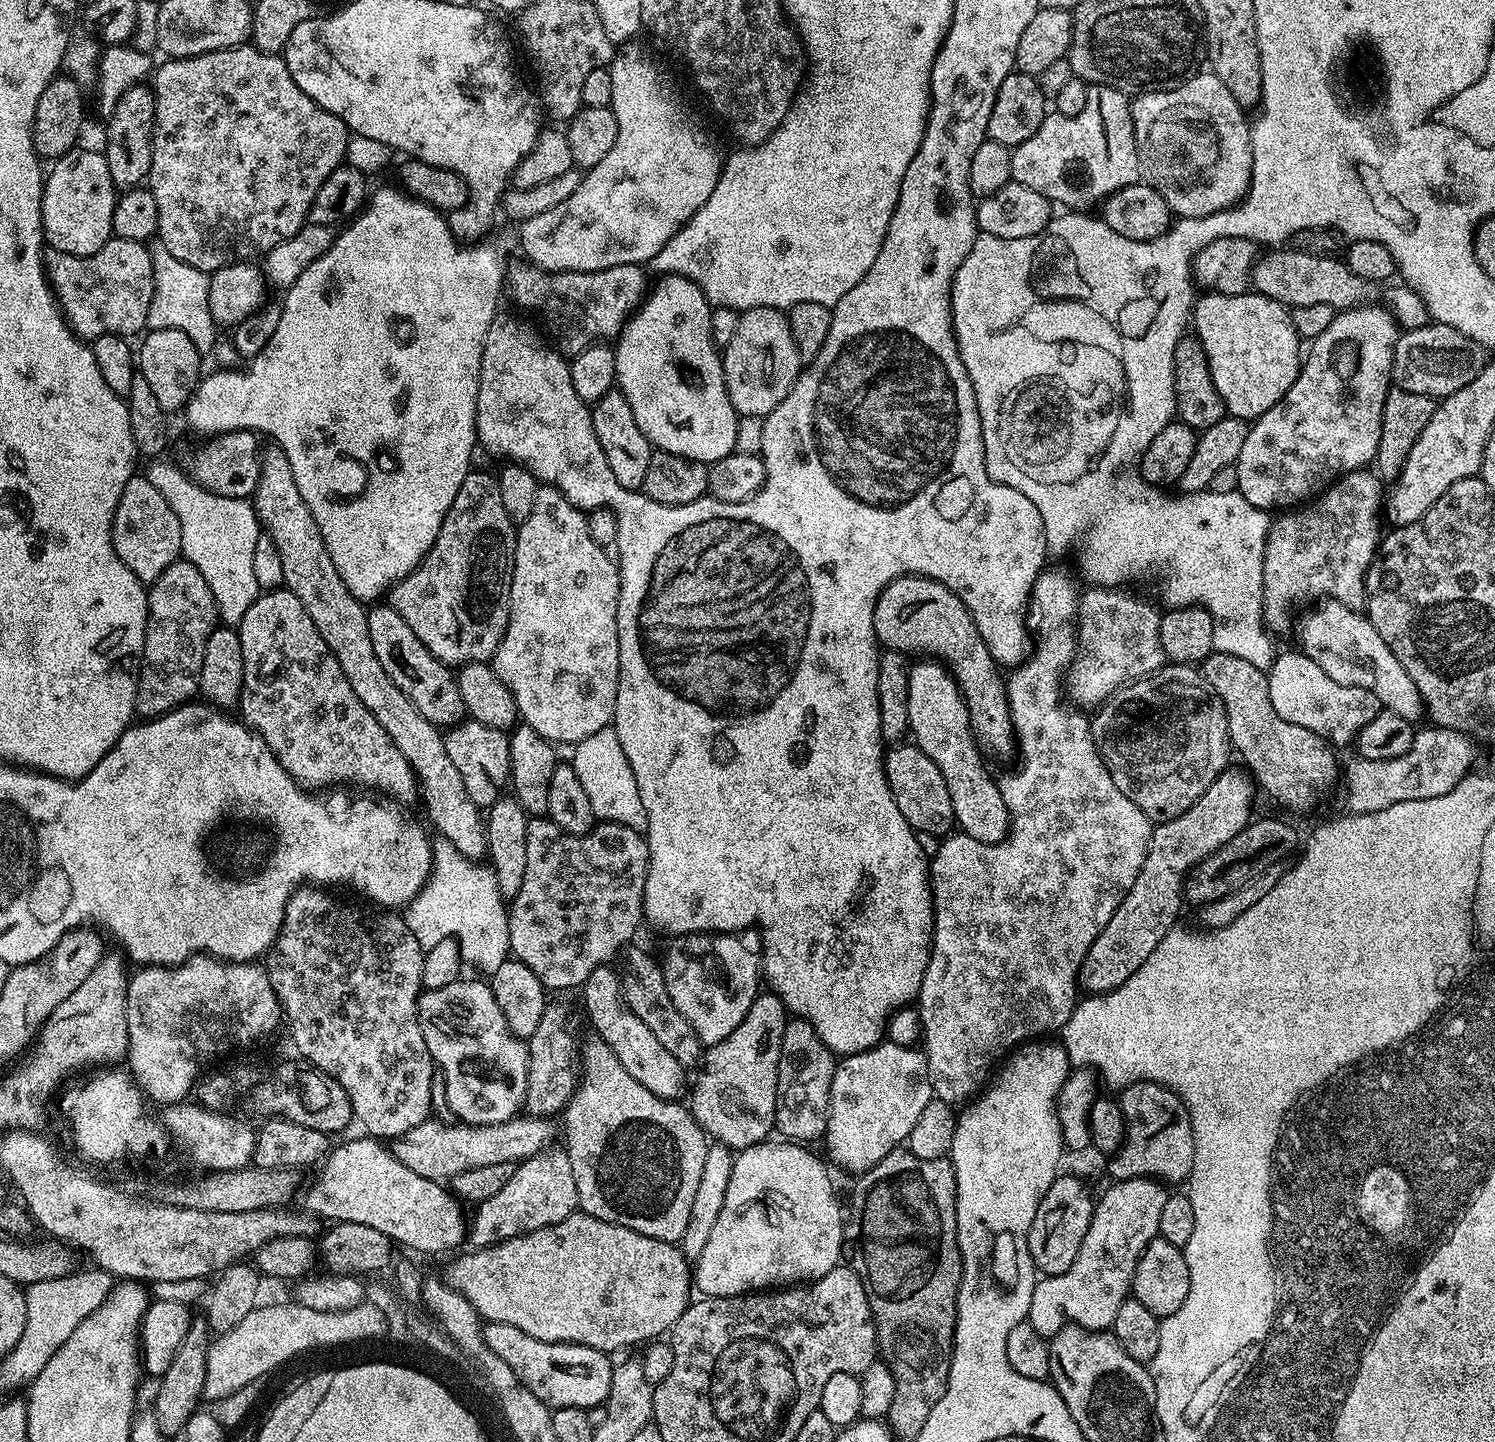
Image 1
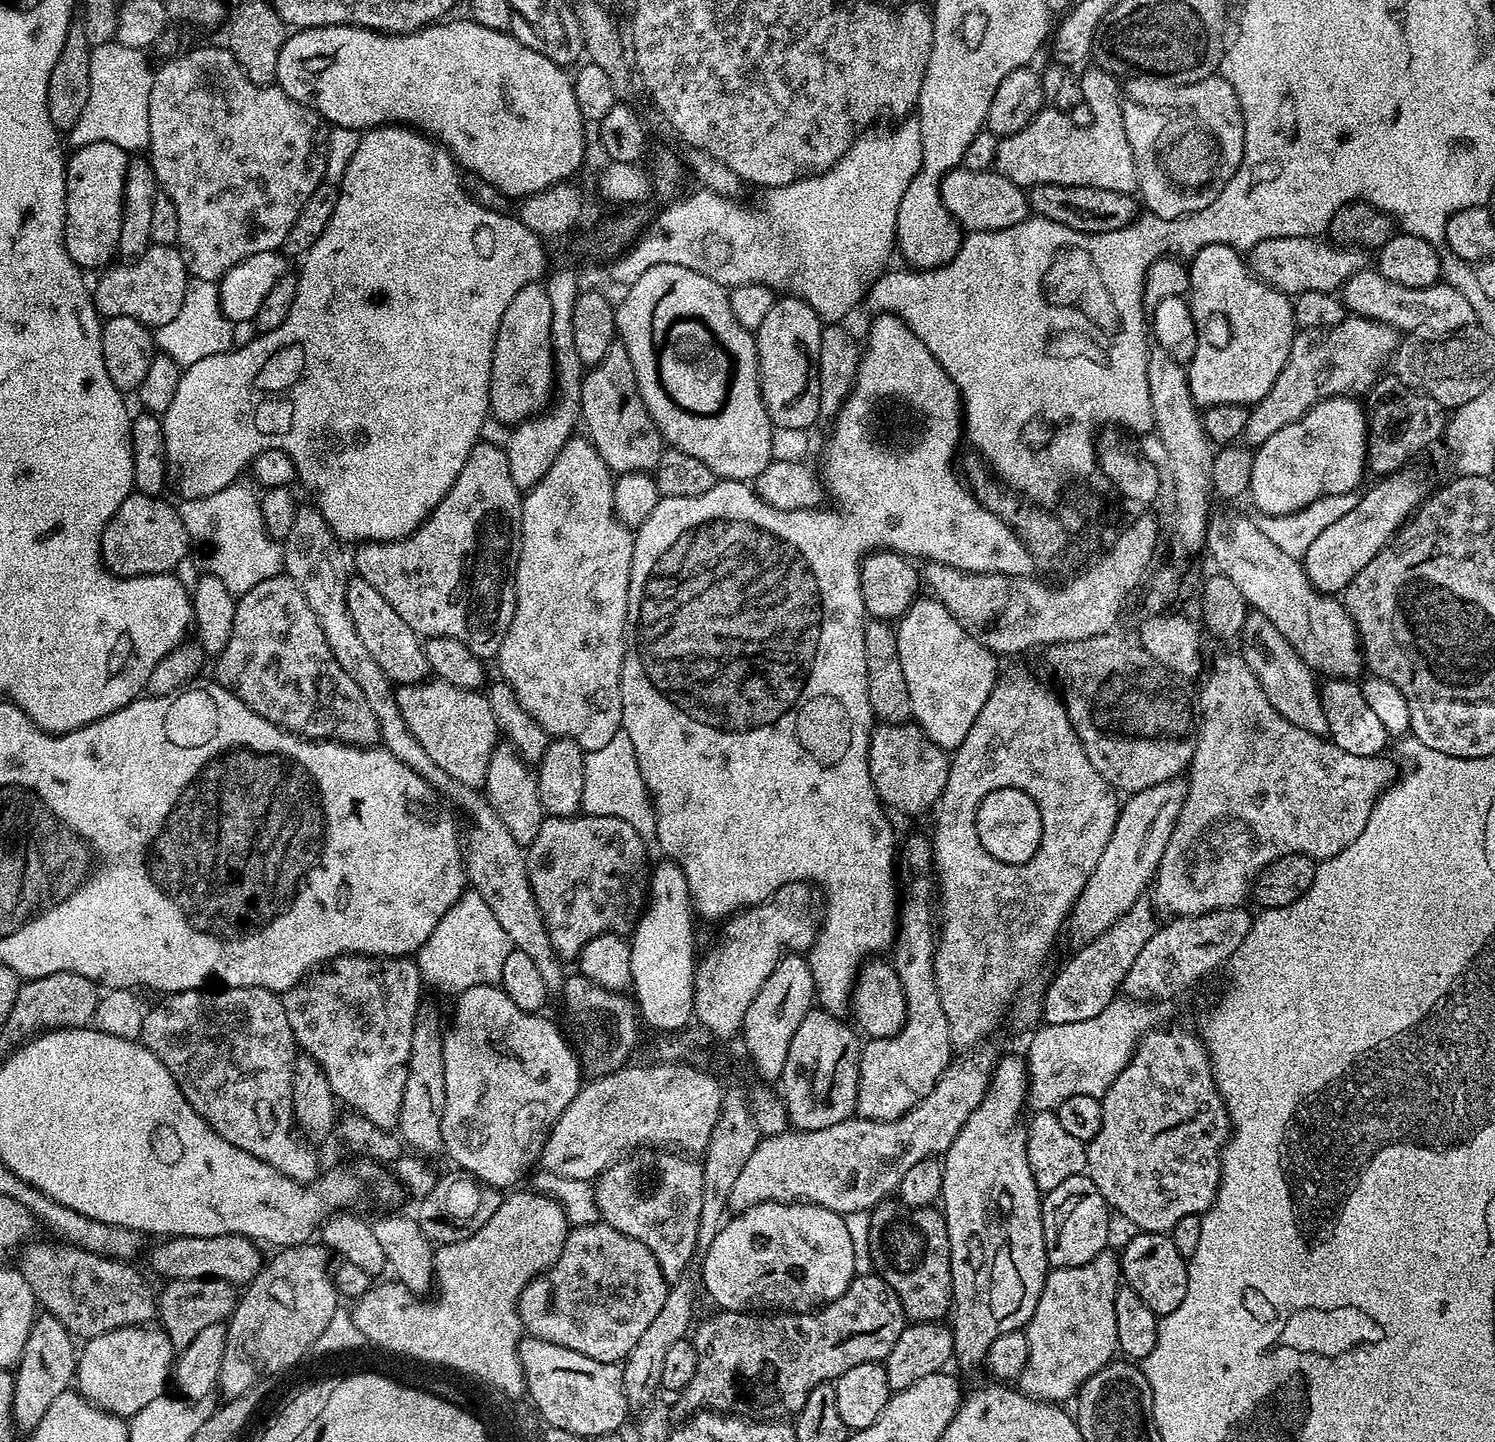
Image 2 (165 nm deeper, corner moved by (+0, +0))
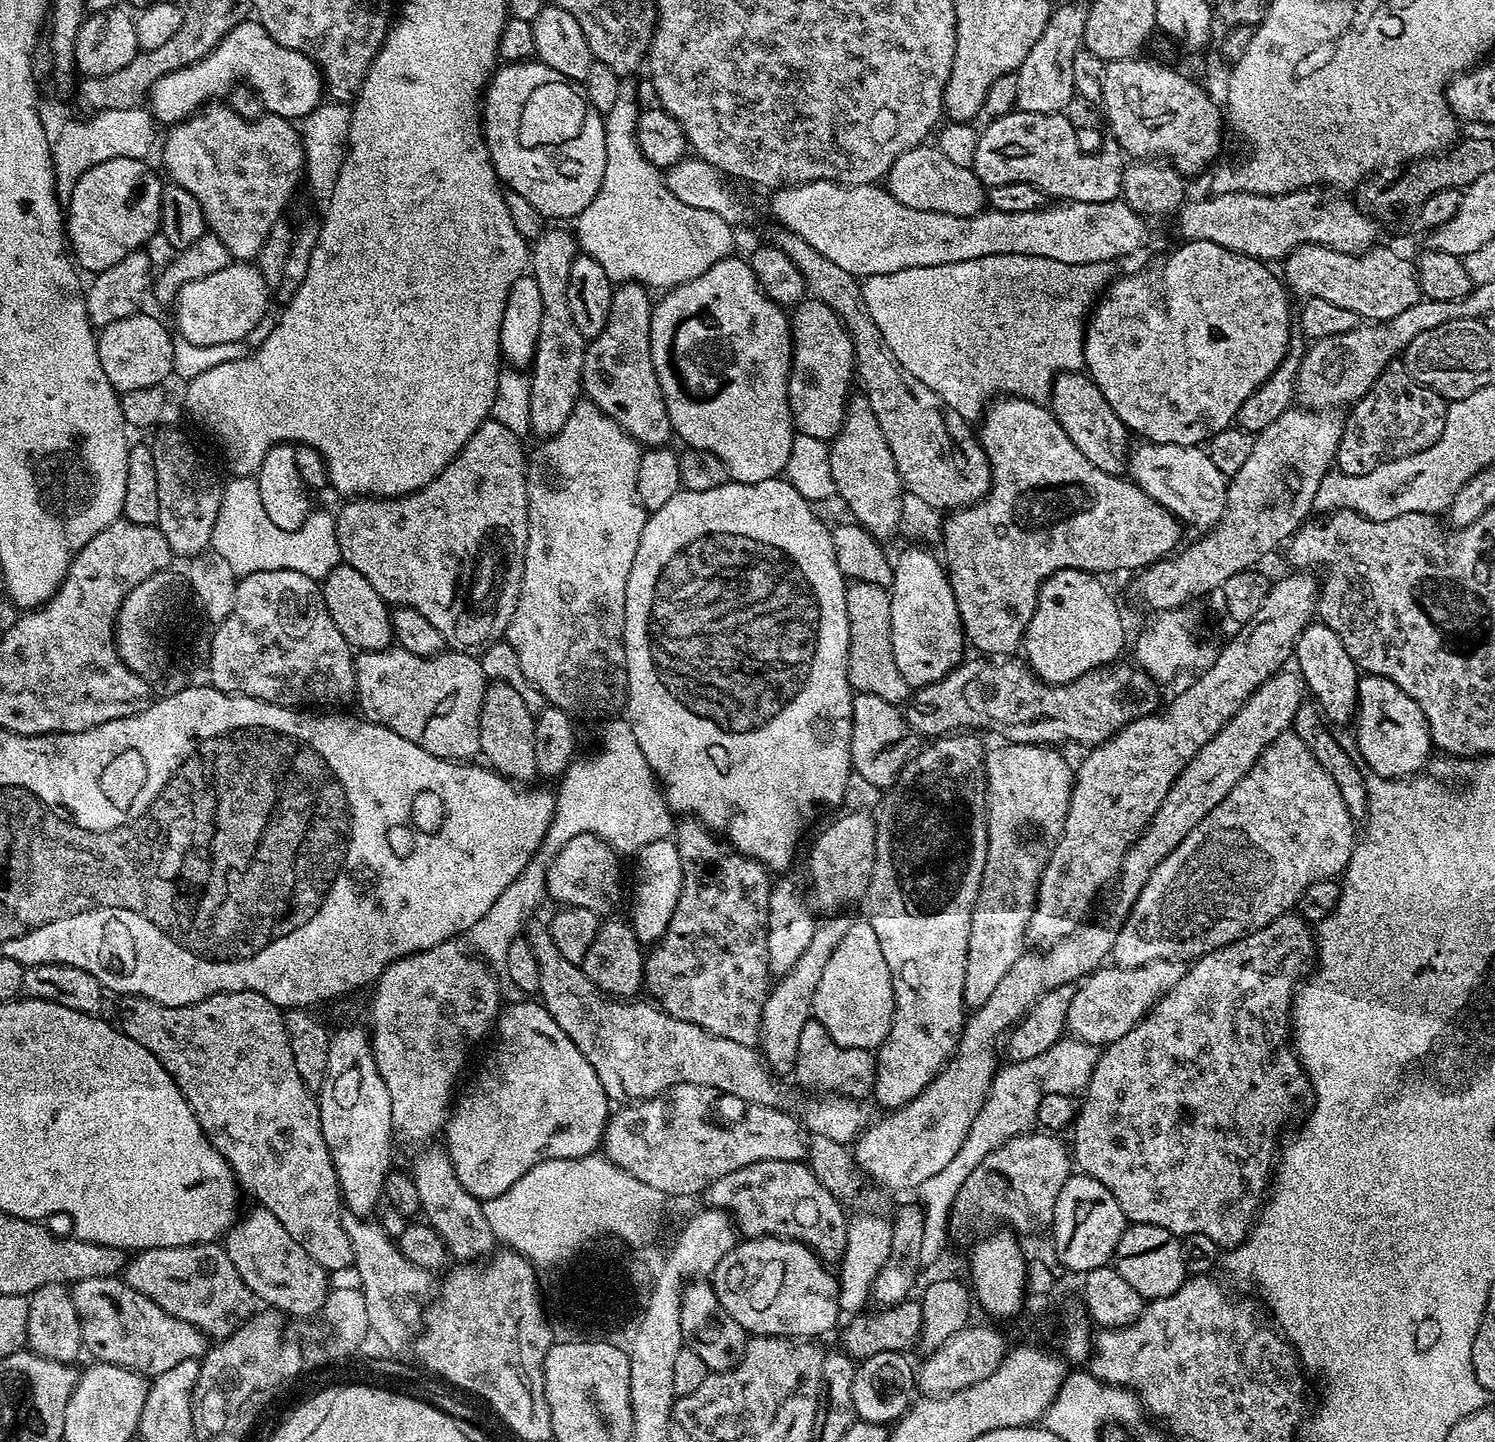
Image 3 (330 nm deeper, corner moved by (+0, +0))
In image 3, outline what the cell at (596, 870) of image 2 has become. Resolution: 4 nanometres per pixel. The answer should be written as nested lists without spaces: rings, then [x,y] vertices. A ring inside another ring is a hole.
[[[589,832],[578,834],[558,850],[558,854],[548,863],[548,887],[547,895],[557,900],[557,905],[565,908],[585,908],[596,913],[601,918],[608,918],[613,915],[612,912],[620,904],[620,899],[625,899],[626,888],[624,892],[624,872],[620,869],[620,860],[617,849],[606,843],[600,836],[595,836]]]

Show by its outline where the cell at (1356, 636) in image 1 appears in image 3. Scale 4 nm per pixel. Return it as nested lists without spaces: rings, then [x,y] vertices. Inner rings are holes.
[[[1140,442],[1140,445],[1131,449],[1128,456],[1128,467],[1126,469],[1127,475],[1130,477],[1133,484],[1137,484],[1142,491],[1150,494],[1150,498],[1154,498],[1154,502],[1158,502],[1162,507],[1167,508],[1177,520],[1183,522],[1185,525],[1193,524],[1199,530],[1211,530],[1219,524],[1220,519],[1224,516],[1224,507],[1226,506],[1226,494],[1228,493],[1229,477],[1222,474],[1222,470],[1218,470],[1218,466],[1214,466],[1214,462],[1210,462],[1207,451],[1203,447],[1191,444],[1190,446],[1178,446],[1177,444],[1154,444],[1151,442]]]

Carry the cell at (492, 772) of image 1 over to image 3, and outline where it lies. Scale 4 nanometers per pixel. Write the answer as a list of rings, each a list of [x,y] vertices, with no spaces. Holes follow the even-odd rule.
[[[389,646],[373,652],[362,652],[355,657],[356,698],[359,715],[371,724],[381,724],[394,730],[402,738],[422,746],[430,754],[443,760],[472,762],[480,756],[480,715],[486,681],[479,659],[470,652],[445,650],[437,656],[422,658],[410,650]]]

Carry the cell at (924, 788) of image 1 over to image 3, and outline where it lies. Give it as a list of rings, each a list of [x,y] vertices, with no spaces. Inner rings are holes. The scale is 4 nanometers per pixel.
[[[855,693],[852,697],[852,741],[850,754],[855,775],[874,782],[881,790],[891,789],[900,771],[918,751],[918,734],[909,726],[903,711],[874,694]]]

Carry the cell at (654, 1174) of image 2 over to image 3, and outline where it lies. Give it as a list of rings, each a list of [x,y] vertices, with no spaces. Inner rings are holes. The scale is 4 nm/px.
[[[697,1278],[685,1283],[680,1313],[685,1345],[692,1348],[694,1354],[702,1358],[702,1362],[706,1362],[709,1372],[728,1372],[740,1363],[750,1336],[722,1308],[717,1294],[707,1279]]]

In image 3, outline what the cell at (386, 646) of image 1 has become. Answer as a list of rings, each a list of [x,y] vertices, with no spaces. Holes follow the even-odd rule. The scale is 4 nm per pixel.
[[[339,563],[330,574],[322,581],[322,591],[326,610],[330,610],[330,618],[334,618],[334,626],[346,638],[346,642],[357,653],[373,652],[389,647],[393,643],[392,635],[392,614],[389,605],[385,604],[384,599],[354,570],[354,566],[346,563]]]

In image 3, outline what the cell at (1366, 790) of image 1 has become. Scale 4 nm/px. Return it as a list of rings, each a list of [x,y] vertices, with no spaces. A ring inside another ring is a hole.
[[[1299,731],[1284,732],[1270,747],[1264,749],[1258,762],[1254,762],[1254,766],[1240,779],[1238,786],[1234,786],[1234,790],[1230,790],[1230,794],[1226,794],[1226,798],[1222,798],[1222,802],[1218,802],[1218,806],[1214,806],[1214,810],[1210,810],[1210,814],[1206,814],[1206,818],[1202,818],[1202,822],[1198,822],[1198,826],[1194,826],[1194,830],[1190,830],[1190,834],[1186,834],[1186,838],[1178,842],[1178,846],[1166,859],[1158,862],[1154,874],[1150,874],[1142,894],[1138,894],[1130,914],[1124,920],[1124,925],[1116,934],[1110,957],[1111,963],[1118,968],[1137,968],[1146,966],[1146,962],[1151,960],[1192,962],[1254,930],[1262,930],[1262,926],[1291,913],[1296,903],[1302,898],[1306,886],[1314,886],[1314,882],[1330,880],[1343,873],[1344,867],[1350,862],[1352,849],[1358,839],[1357,827],[1355,830],[1352,825],[1354,825],[1354,819],[1350,810],[1347,809],[1346,802],[1343,801],[1341,791],[1335,785],[1334,778],[1323,769],[1322,763],[1318,762],[1318,758],[1312,753],[1309,741],[1304,740]]]

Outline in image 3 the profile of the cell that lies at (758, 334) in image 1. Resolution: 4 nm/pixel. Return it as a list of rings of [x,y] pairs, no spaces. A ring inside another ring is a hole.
[[[805,298],[795,305],[790,312],[792,326],[792,369],[788,379],[788,405],[792,411],[792,422],[799,434],[810,434],[810,438],[830,442],[838,434],[848,411],[850,391],[848,387],[854,384],[856,370],[856,355],[850,334],[844,329],[844,324],[826,302],[815,298]]]

